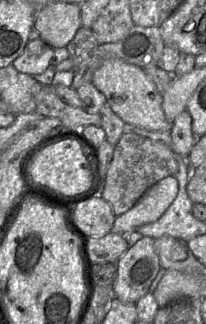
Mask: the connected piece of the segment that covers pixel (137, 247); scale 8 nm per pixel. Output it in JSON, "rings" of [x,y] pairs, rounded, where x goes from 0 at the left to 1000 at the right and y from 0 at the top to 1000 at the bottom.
{"rings":[[[689,728],[626,756],[568,802],[568,846],[549,870],[563,920],[660,938],[704,914],[777,836],[782,815],[748,759],[748,735]]]}

